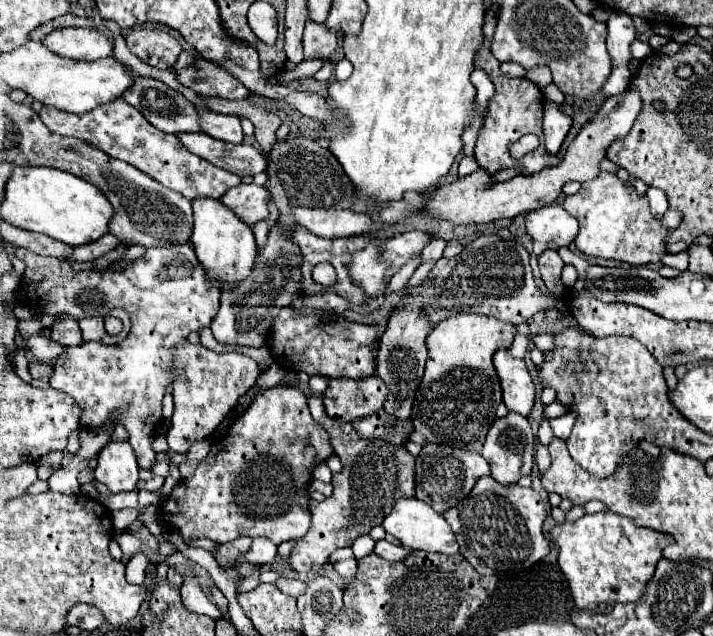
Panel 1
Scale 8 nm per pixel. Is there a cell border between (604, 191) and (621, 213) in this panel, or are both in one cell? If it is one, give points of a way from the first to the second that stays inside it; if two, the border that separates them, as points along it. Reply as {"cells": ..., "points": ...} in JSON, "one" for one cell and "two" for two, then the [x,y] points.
{"cells":"one","points":[[610,202]]}

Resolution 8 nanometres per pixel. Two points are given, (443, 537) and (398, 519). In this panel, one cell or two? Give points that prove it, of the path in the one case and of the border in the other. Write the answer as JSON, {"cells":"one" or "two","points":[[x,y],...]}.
{"cells":"one","points":[[421,532]]}

